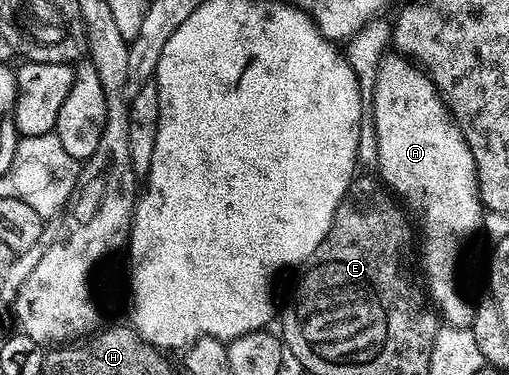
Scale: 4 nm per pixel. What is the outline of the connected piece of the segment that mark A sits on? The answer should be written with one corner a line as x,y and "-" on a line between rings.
397,52
383,54
376,74
372,101
374,101
372,121
376,132
376,152
378,153
377,173
382,173
381,181
411,211
414,209
422,217
420,268
422,266
426,276
424,284
428,296
449,325
469,328
474,319
475,303
470,302
462,292
460,262
470,237
474,234
474,229
478,230
483,225
484,215
484,207
478,196
478,177
474,172
474,157
462,133
454,125
445,102
438,95
438,89
434,87
433,80
411,59

